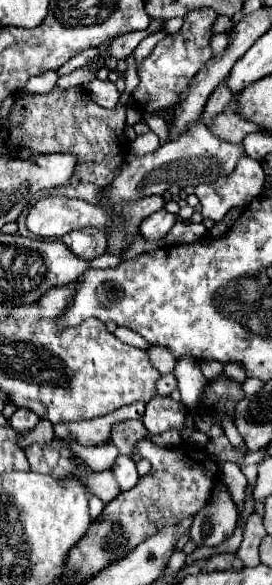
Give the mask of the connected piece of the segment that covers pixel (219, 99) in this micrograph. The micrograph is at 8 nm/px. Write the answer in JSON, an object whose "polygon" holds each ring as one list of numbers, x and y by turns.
{"polygon":[[221,83,221,85,211,93,211,97,207,99,207,103,205,103,205,107,203,107,203,113,201,113,201,121,203,121,205,125,211,125,211,123,215,121,215,117,225,109,225,105,227,105,231,99,233,99,231,91,227,91,225,83]]}

